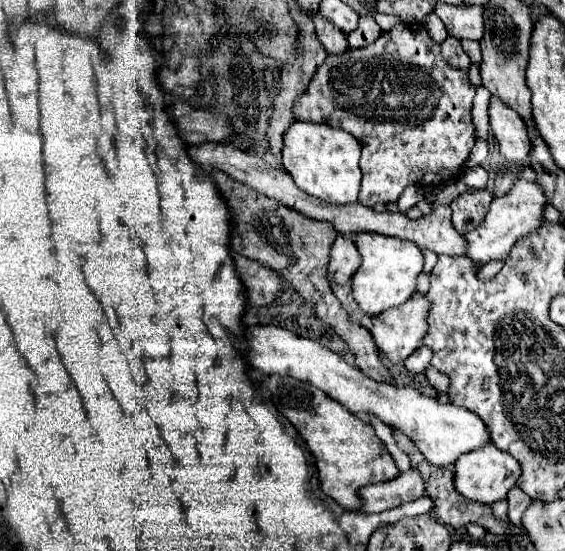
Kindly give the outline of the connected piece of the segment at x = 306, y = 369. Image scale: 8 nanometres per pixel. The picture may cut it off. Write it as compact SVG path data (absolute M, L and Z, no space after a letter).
M248 327L246 343L250 353L246 355L252 371L262 375L282 375L306 381L334 401L344 405L352 415L376 415L390 429L406 435L424 459L434 467L448 467L454 463L454 457L468 453L470 449L482 447L490 441L486 425L478 415L456 405L444 405L436 397L426 397L414 387L402 387L394 383L378 383L366 377L358 367L350 367L338 353L320 345L318 341L304 339L282 327Z

